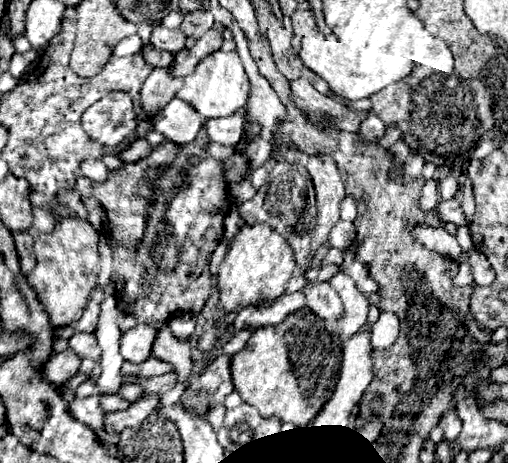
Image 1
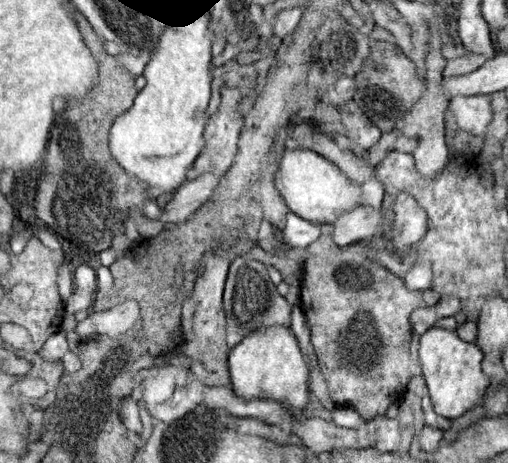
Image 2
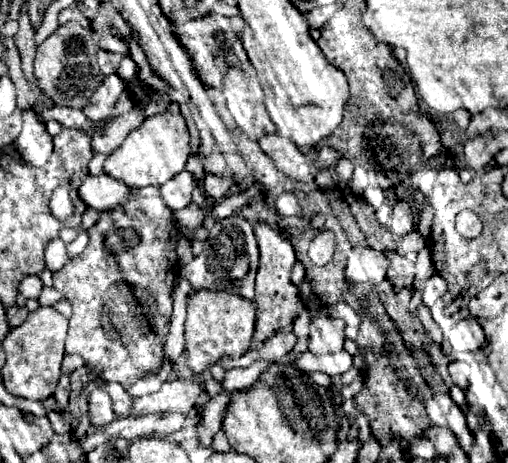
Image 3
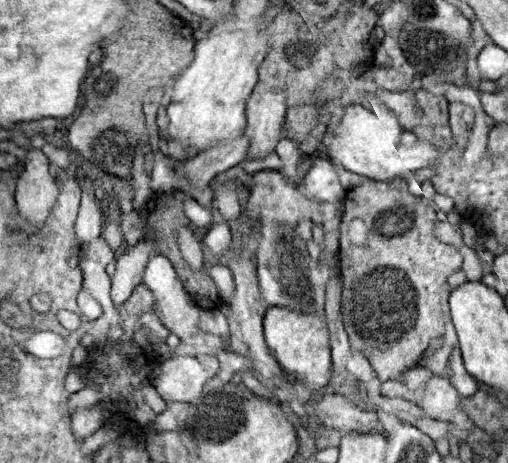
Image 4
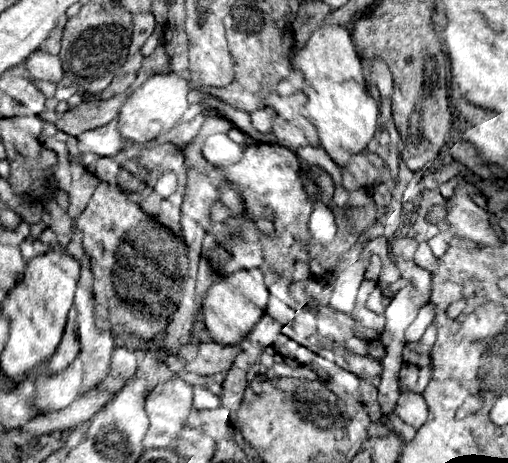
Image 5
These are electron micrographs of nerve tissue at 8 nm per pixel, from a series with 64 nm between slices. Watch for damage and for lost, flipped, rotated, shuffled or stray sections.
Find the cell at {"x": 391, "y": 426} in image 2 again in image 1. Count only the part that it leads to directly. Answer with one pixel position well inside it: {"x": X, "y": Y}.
{"x": 135, "y": 342}

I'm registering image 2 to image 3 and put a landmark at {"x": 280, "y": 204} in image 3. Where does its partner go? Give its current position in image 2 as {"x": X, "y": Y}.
{"x": 199, "y": 248}

